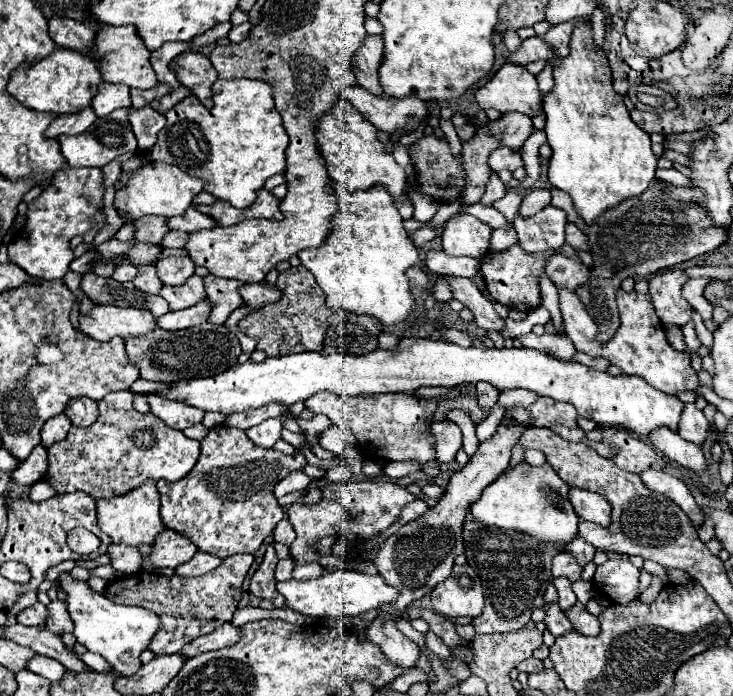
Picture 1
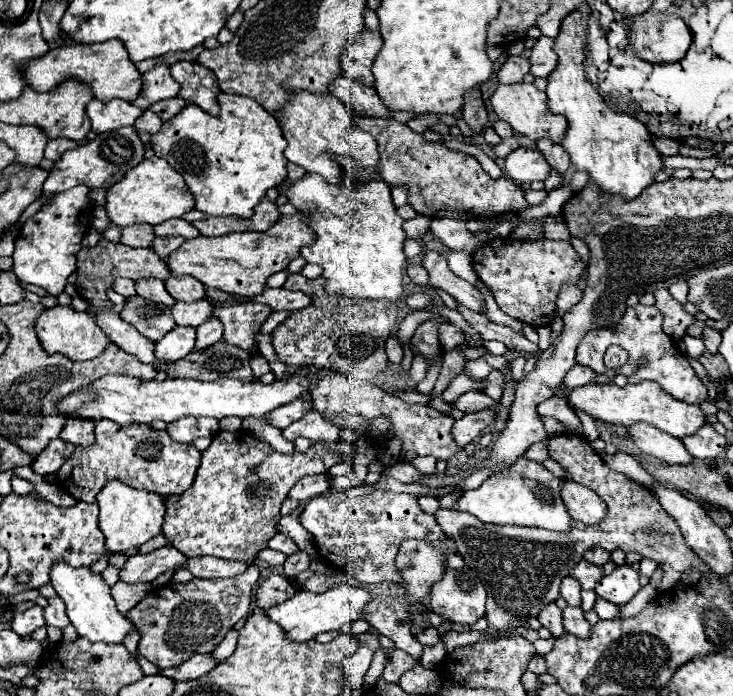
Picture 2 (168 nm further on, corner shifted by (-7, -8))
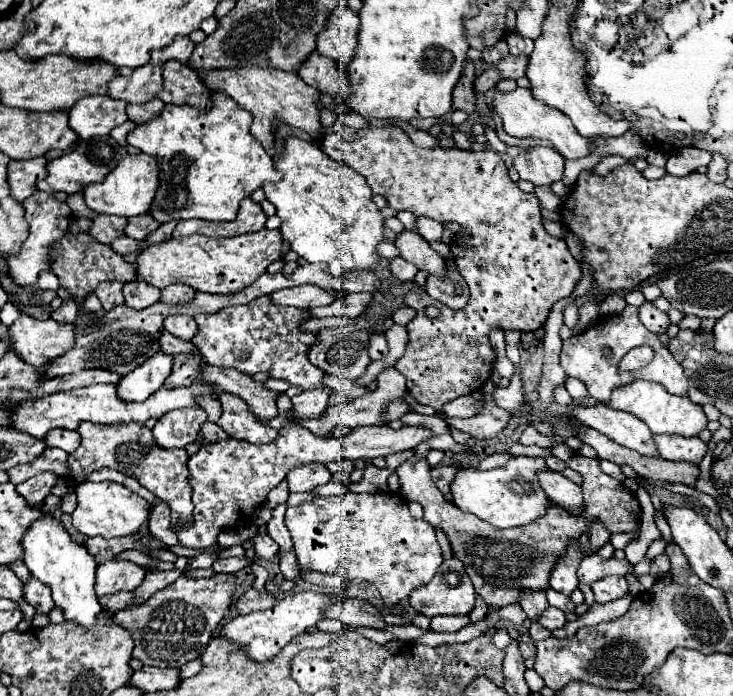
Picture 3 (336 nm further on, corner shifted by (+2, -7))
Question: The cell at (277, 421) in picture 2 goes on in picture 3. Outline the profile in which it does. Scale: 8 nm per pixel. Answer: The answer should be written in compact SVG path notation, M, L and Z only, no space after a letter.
M302 391L292 399L292 411L290 417L300 419L300 417L310 417L310 415L320 415L326 409L328 403L328 393L326 391Z

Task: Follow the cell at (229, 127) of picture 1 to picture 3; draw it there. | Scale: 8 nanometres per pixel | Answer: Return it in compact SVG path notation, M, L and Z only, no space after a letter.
M212 93L212 109L208 113L198 111L190 105L166 105L158 119L150 119L150 123L136 125L128 135L128 145L138 147L142 153L148 153L158 159L160 165L160 189L154 197L152 215L160 223L172 219L206 219L206 221L232 221L238 215L240 201L250 197L258 187L268 181L278 181L278 175L272 157L264 151L260 141L250 133L252 113L242 109L232 97L226 93Z

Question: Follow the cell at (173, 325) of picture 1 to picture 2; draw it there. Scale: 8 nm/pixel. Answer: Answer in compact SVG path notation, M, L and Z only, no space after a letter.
M177 326L155 344L155 364L173 364L191 352L195 344L195 328Z

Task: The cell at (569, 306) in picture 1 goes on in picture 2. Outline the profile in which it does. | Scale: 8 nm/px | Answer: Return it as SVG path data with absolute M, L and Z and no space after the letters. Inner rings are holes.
M637 304L635 308L627 308L623 318L617 324L611 327L597 328L593 332L585 334L585 338L581 340L581 344L577 348L577 362L581 366L589 366L597 374L605 374L609 378L613 378L617 374L623 374L623 376L629 378L629 382L655 380L673 398L689 402L689 404L705 402L707 400L707 388L703 386L703 382L699 380L699 376L695 374L695 370L687 362L687 358L679 354L673 340L663 332L661 322L663 322L663 316L659 314L659 310L655 306ZM611 344L619 344L629 352L627 364L623 368L619 368L619 370L607 370L605 364L603 364L603 354L605 354L607 346L611 346ZM639 358L647 358L647 364L643 368L637 368Z

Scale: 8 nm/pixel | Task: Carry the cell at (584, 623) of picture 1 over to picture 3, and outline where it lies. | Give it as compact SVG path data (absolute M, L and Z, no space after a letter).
M548 607L548 609L542 613L542 619L538 619L538 623L540 623L542 627L546 627L548 631L554 631L554 629L564 627L568 621L566 621L564 611L560 611L560 609L556 609L556 607Z

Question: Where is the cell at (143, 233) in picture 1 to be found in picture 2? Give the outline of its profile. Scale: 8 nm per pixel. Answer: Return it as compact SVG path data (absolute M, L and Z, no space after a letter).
M133 224L131 228L121 230L121 242L131 248L149 248L153 238L155 234L151 224Z

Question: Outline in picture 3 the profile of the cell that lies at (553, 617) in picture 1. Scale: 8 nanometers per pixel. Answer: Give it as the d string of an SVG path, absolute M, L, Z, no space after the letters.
M526 591L526 595L522 595L520 607L522 607L524 613L528 615L528 619L538 621L538 617L542 615L542 611L548 609L546 593L544 593L544 591Z

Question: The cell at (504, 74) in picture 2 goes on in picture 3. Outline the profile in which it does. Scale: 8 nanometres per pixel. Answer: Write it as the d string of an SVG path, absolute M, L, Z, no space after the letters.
M490 67L488 71L484 71L484 73L474 81L474 89L480 91L480 93L486 93L486 91L494 89L500 79L502 79L502 77L500 77L498 67Z

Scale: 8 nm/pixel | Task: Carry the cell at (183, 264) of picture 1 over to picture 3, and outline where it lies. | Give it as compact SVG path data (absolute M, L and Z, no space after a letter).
M174 283L166 289L162 289L162 301L164 303L188 303L194 297L194 289L186 287L182 283Z

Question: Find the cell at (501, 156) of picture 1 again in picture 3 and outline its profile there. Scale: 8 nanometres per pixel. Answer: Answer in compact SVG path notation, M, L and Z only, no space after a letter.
M544 145L530 147L510 161L512 167L518 171L520 179L534 185L552 185L554 181L560 181L564 173L564 157L552 147Z

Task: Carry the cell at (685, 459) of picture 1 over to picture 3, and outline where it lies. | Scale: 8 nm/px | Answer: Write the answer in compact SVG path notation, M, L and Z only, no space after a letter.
M600 403L592 405L592 407L574 407L572 413L584 425L604 433L618 445L634 449L642 455L660 457L652 431L638 417L624 413L624 411L614 411Z

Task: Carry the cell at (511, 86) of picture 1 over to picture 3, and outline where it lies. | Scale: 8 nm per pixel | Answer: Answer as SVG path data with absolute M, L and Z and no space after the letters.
M514 89L514 91L498 91L494 93L494 111L500 115L504 131L512 137L536 137L546 139L552 143L552 147L564 157L564 159L578 159L586 155L586 139L582 139L576 131L576 127L570 123L570 117L562 115L558 109L546 107L544 103L538 103L538 99L532 97L530 89Z

